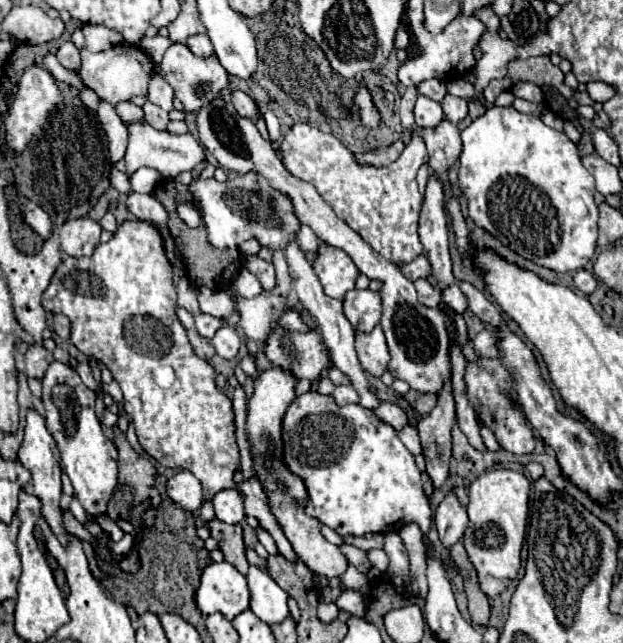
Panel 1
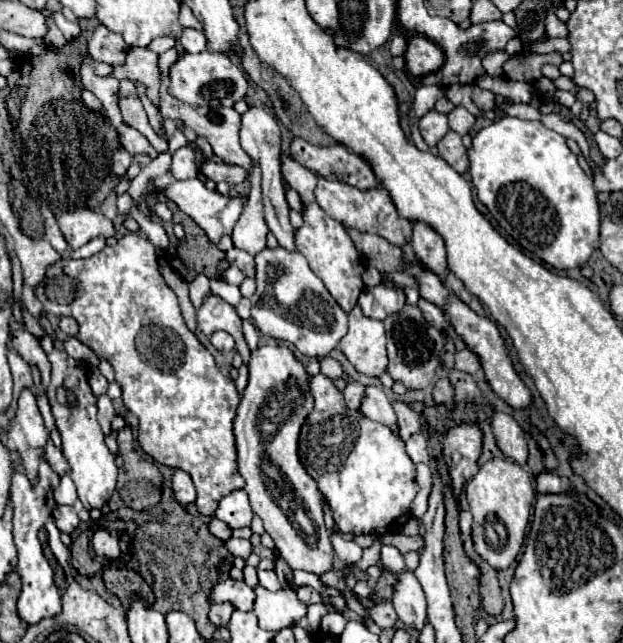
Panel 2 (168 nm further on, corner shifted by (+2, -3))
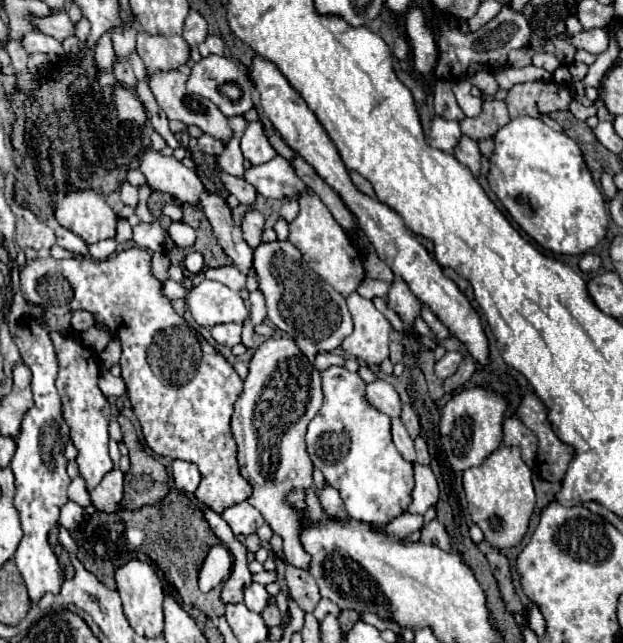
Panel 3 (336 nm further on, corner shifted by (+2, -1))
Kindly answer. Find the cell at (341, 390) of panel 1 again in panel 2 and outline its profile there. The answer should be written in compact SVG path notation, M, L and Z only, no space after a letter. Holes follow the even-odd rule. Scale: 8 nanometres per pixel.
M350 381L342 393L344 393L344 401L346 401L348 409L358 409L360 407L360 401L362 401L362 383Z

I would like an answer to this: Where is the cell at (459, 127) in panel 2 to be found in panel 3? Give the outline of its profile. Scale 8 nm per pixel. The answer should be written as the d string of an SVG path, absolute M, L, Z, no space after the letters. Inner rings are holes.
M486 101L482 113L474 119L466 117L460 123L460 127L462 127L462 133L472 137L472 139L490 139L508 121L510 121L508 119L508 107L504 101L500 101L500 103L498 101Z

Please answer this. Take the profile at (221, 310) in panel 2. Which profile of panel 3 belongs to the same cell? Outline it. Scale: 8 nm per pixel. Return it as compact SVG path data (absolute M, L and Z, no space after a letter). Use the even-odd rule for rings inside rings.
M202 281L188 297L186 305L202 327L214 327L218 323L242 323L248 317L248 309L242 297L218 281Z

